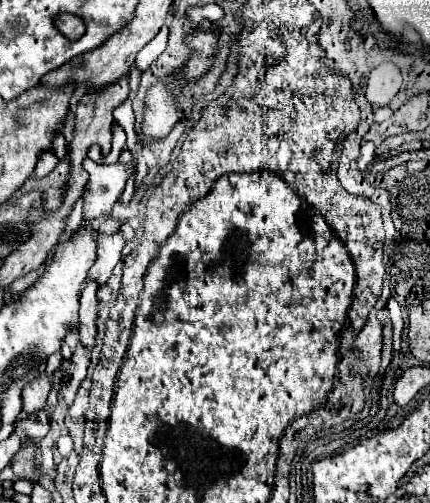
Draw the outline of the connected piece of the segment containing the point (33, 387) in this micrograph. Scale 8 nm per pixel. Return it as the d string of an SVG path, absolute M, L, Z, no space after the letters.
M42 372L38 378L34 378L34 382L26 384L24 392L22 392L22 402L24 402L22 412L24 414L34 414L38 410L44 410L50 388L52 386L50 386L50 378L48 378L46 372Z

